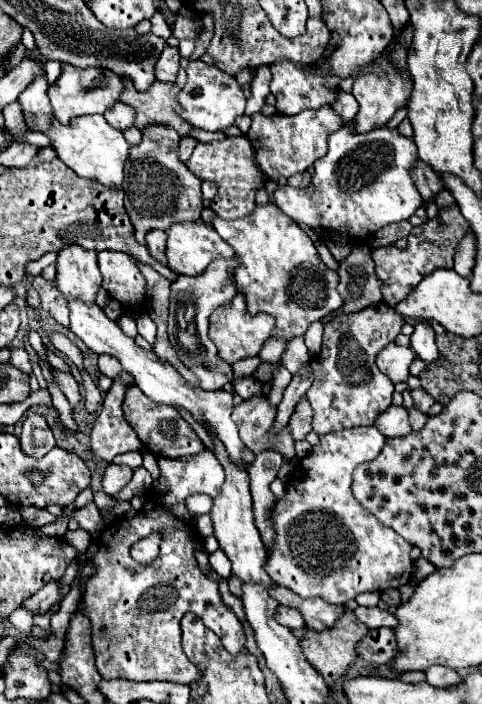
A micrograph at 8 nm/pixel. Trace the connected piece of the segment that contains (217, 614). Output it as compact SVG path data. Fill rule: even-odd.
M204 449L192 457L178 457L178 459L160 457L158 465L160 465L160 479L164 479L168 483L168 493L162 497L158 493L150 493L150 499L140 515L136 515L132 519L126 519L126 517L114 519L112 523L108 523L102 529L102 535L98 537L100 549L94 557L96 573L86 583L82 607L84 607L84 615L88 615L88 619L92 621L92 647L96 653L96 667L98 667L98 673L102 675L102 679L172 681L172 683L192 683L192 681L200 679L198 669L182 653L182 645L180 645L180 619L188 611L196 613L204 621L204 625L220 637L222 645L232 655L238 653L246 641L238 617L234 615L234 611L228 605L224 605L224 601L220 597L218 583L204 577L196 565L196 557L194 557L196 539L192 535L194 523L192 523L192 515L186 511L186 505L184 505L184 501L196 493L206 493L210 497L216 497L220 493L220 485L224 483L224 469L216 461L214 453L208 449ZM156 531L162 531L162 535L164 535L162 543L160 543L160 555L152 563L146 563L146 565L136 563L130 557L130 547L136 541L140 541Z

